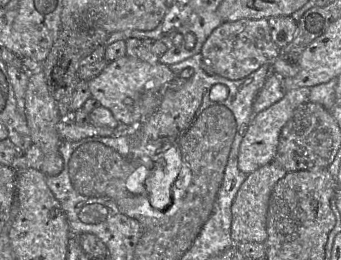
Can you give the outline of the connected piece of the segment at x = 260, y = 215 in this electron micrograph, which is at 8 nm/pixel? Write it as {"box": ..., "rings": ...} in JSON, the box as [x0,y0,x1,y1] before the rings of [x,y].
{"box":[231,161,288,244],"rings":[[[275,161],[249,174],[240,187],[232,205],[231,237],[234,244],[262,243],[267,239],[266,218],[275,185],[288,172]]]}

